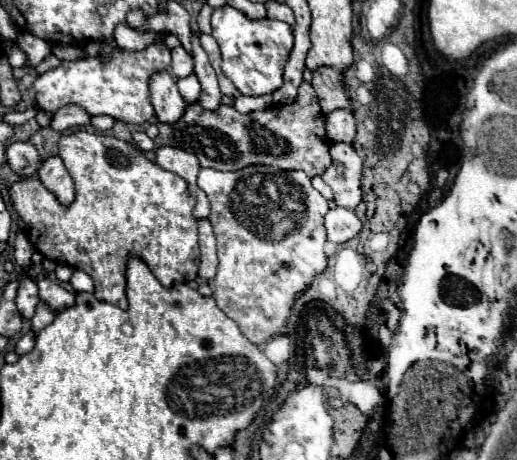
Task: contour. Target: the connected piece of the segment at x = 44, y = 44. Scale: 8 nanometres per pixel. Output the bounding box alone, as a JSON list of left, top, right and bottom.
[16,33,50,67]

